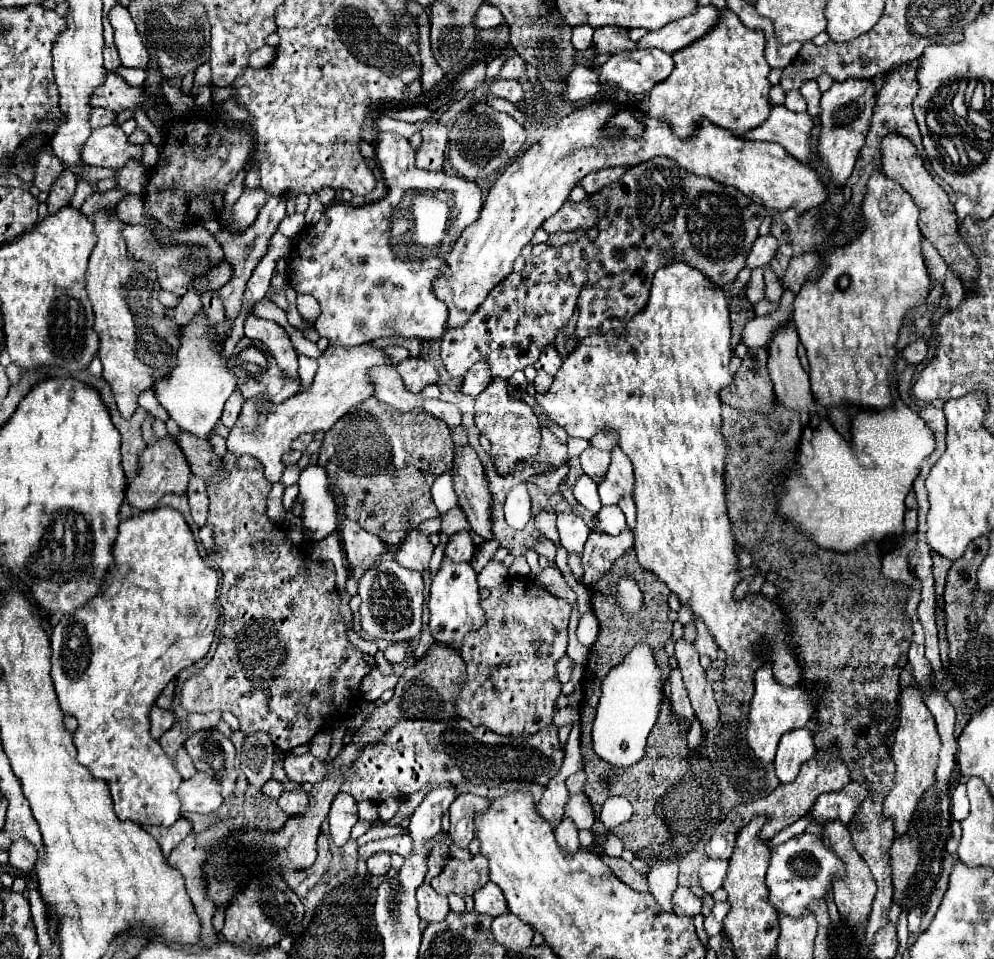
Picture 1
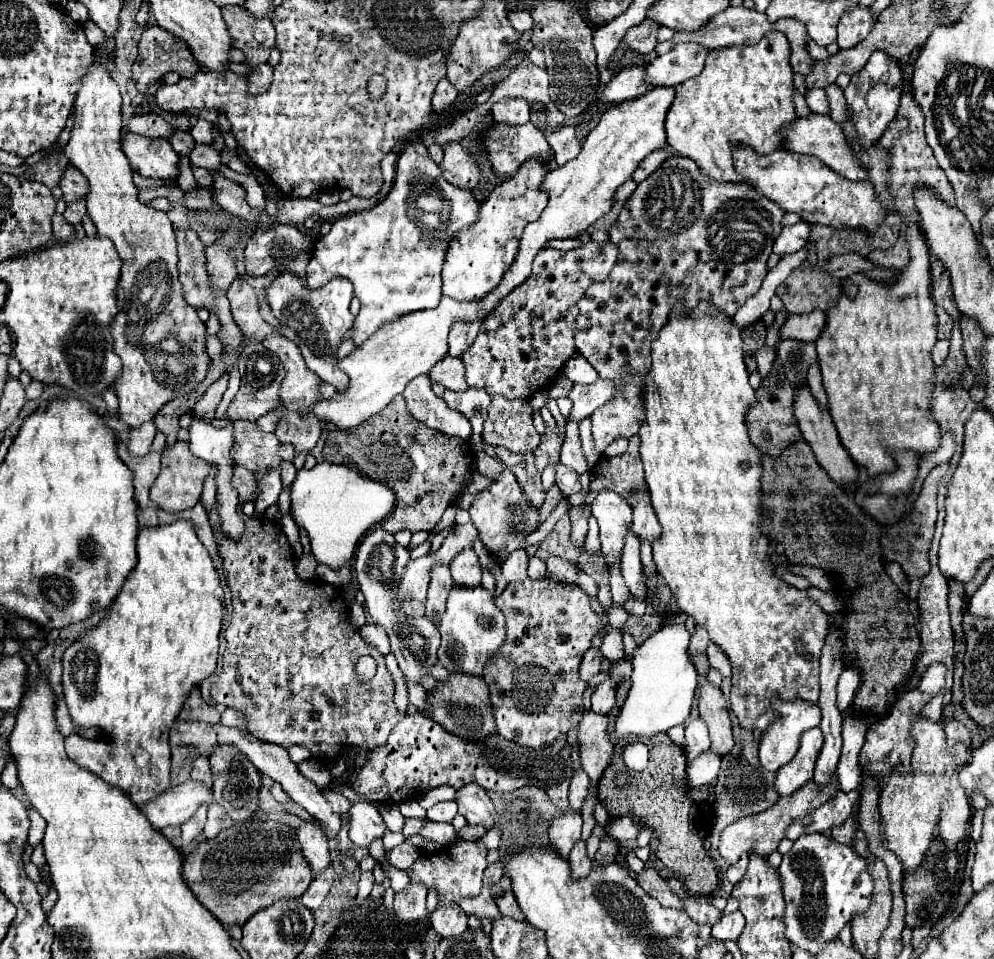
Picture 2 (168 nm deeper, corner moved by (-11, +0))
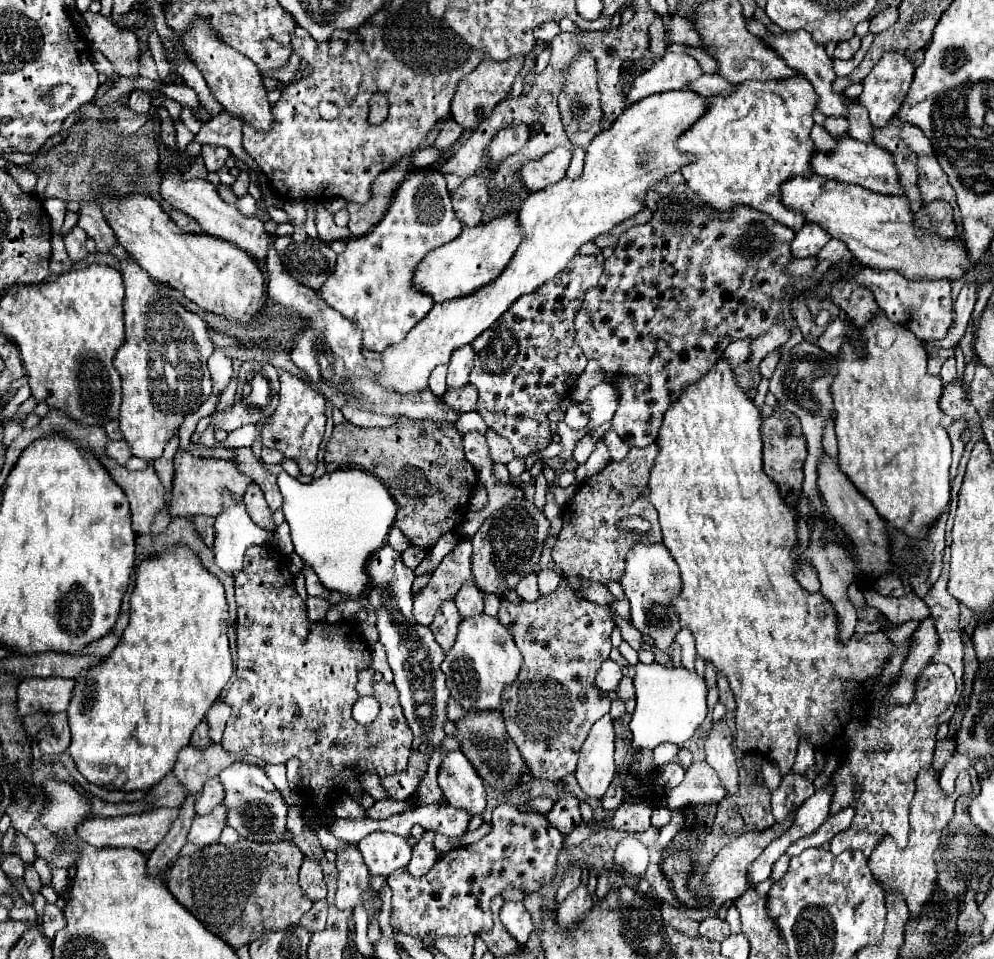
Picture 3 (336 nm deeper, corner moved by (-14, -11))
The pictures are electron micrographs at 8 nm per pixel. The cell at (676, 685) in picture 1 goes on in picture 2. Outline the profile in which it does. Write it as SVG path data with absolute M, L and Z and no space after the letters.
M697 715L695 721L687 721L685 727L685 753L687 759L695 759L701 751L709 749L709 735L707 735L707 725L703 725L703 719Z

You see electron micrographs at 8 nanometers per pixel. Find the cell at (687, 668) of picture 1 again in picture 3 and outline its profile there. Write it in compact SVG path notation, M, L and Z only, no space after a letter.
M726 720L714 724L704 742L706 762L718 772L718 778L728 794L738 792L738 760L732 748L732 732Z

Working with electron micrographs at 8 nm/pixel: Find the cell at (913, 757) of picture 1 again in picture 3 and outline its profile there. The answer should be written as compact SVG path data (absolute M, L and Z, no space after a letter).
M934 768L922 770L916 778L916 794L910 806L910 840L906 848L898 848L896 842L886 836L882 844L872 852L868 866L874 874L874 880L884 890L900 892L908 904L910 918L918 918L924 904L932 898L934 886L936 886L936 862L934 862L934 850L940 844L942 828L948 826L948 822L954 816L954 796L946 796L938 784L938 776Z

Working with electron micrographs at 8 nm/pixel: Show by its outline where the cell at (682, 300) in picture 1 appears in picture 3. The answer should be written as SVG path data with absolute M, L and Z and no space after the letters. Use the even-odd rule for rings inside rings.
M722 358L702 380L688 386L664 416L656 440L660 452L650 472L650 500L660 518L664 546L680 566L682 594L672 604L680 614L680 626L690 628L698 656L710 662L730 682L738 706L736 746L744 754L758 750L764 758L776 762L782 776L792 770L800 738L806 738L826 756L838 756L840 764L832 774L834 802L830 804L830 814L852 806L856 816L850 828L830 842L830 852L860 850L870 858L884 836L892 836L904 848L908 842L908 810L916 792L916 776L932 764L938 716L954 700L954 676L942 664L928 664L916 678L910 704L882 706L900 676L894 676L880 692L874 688L896 648L882 630L840 642L834 604L820 592L804 592L794 578L798 570L798 558L794 556L794 548L798 546L796 514L784 504L774 480L762 470L760 424L762 416L758 408L740 390L730 364ZM862 682L870 682L870 690L862 692Z

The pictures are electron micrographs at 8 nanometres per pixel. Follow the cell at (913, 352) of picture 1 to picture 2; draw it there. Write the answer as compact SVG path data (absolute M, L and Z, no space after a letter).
M937 341L935 347L933 347L933 351L931 351L933 363L935 363L935 365L943 365L947 353L949 353L949 341Z

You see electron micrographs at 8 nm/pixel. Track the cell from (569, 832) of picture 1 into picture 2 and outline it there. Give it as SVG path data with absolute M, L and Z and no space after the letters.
M579 839L579 843L575 843L575 847L571 849L571 855L567 857L569 863L571 863L571 869L573 869L573 875L575 877L585 877L589 871L591 871L591 861L585 853L585 841Z

